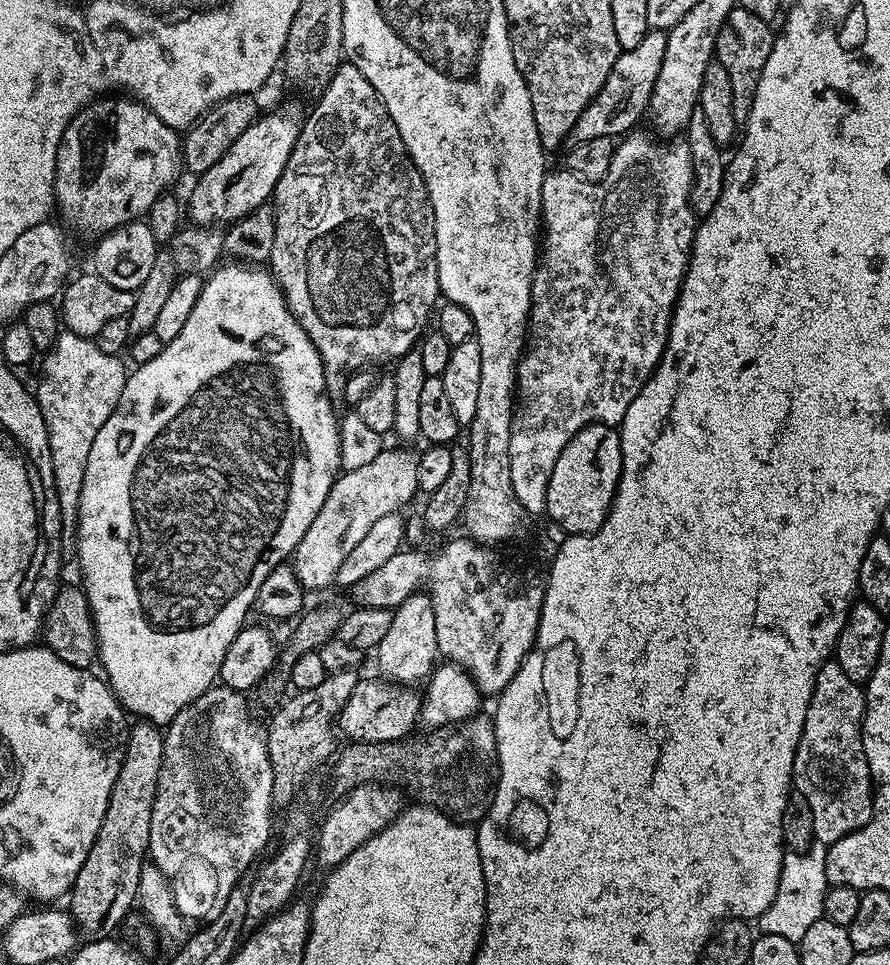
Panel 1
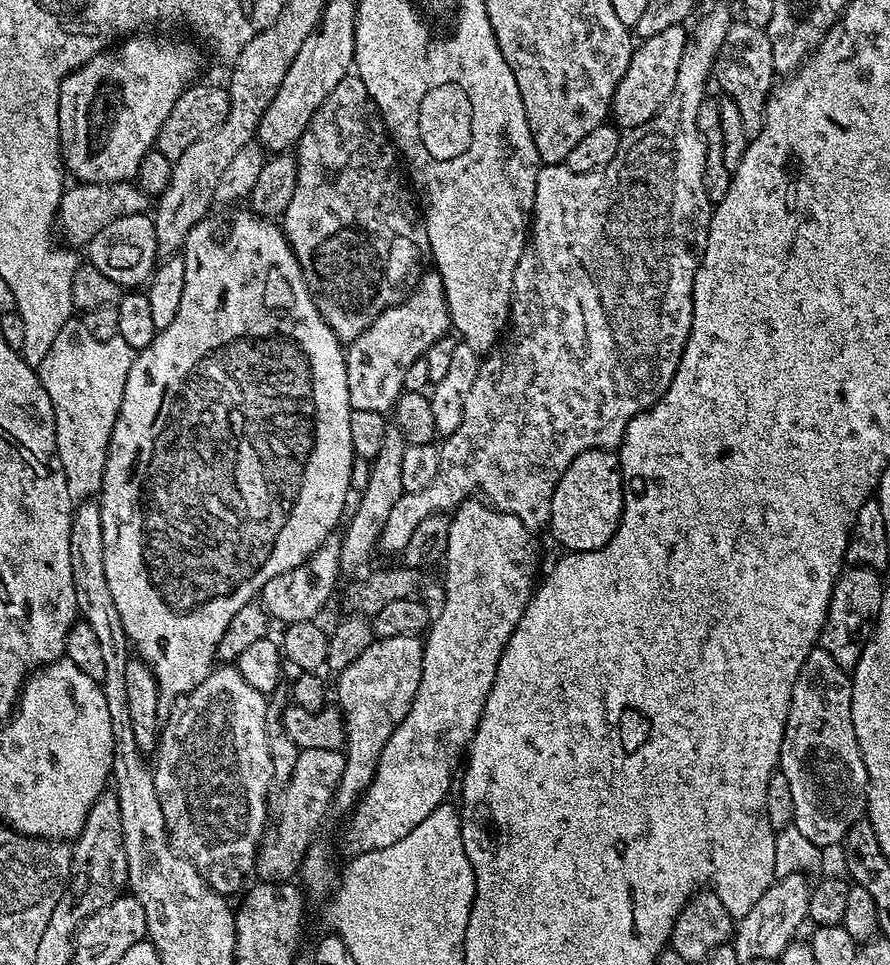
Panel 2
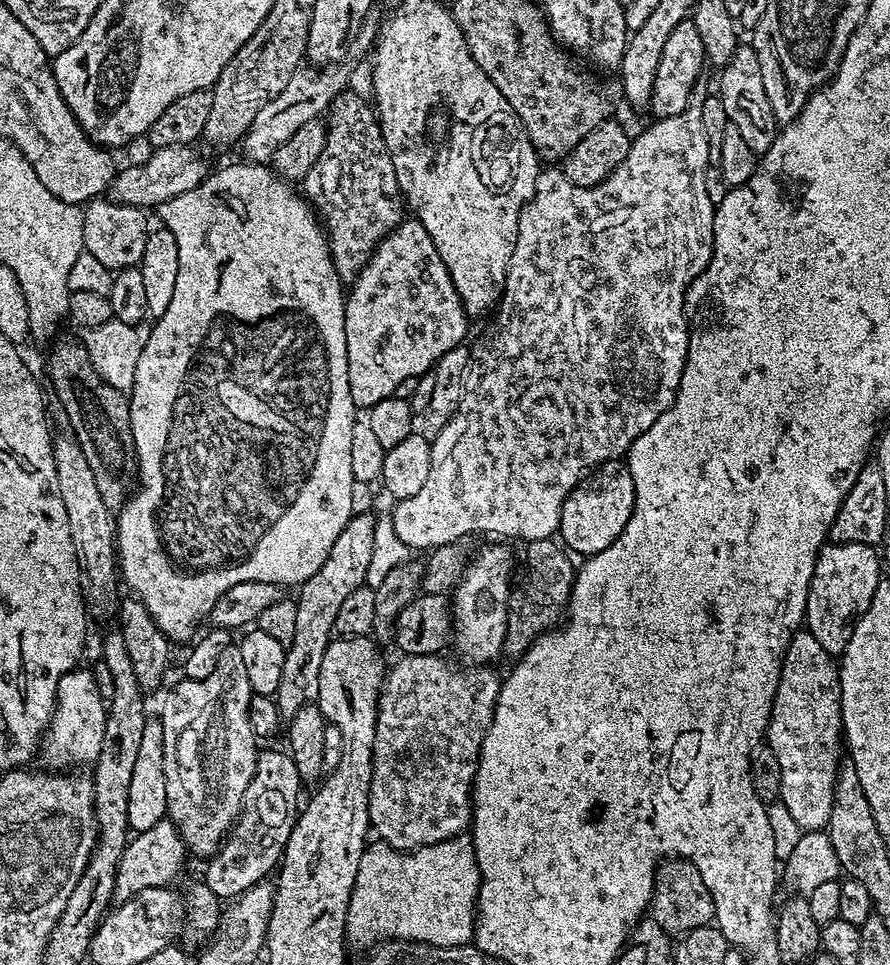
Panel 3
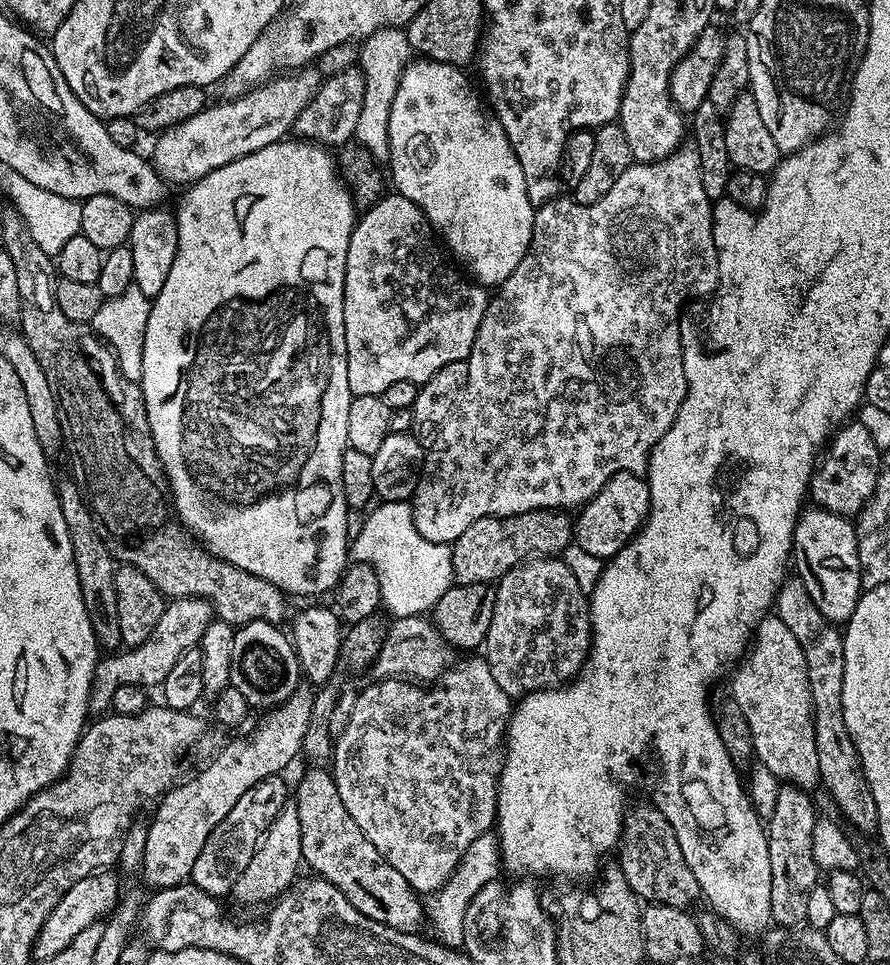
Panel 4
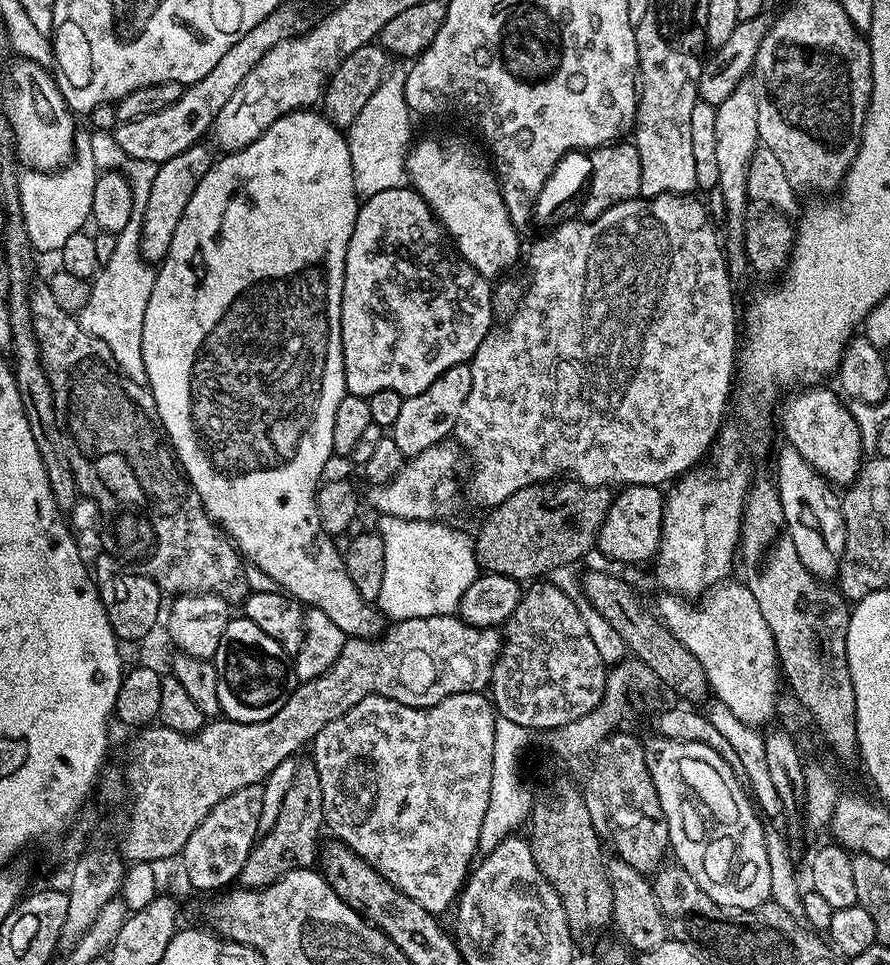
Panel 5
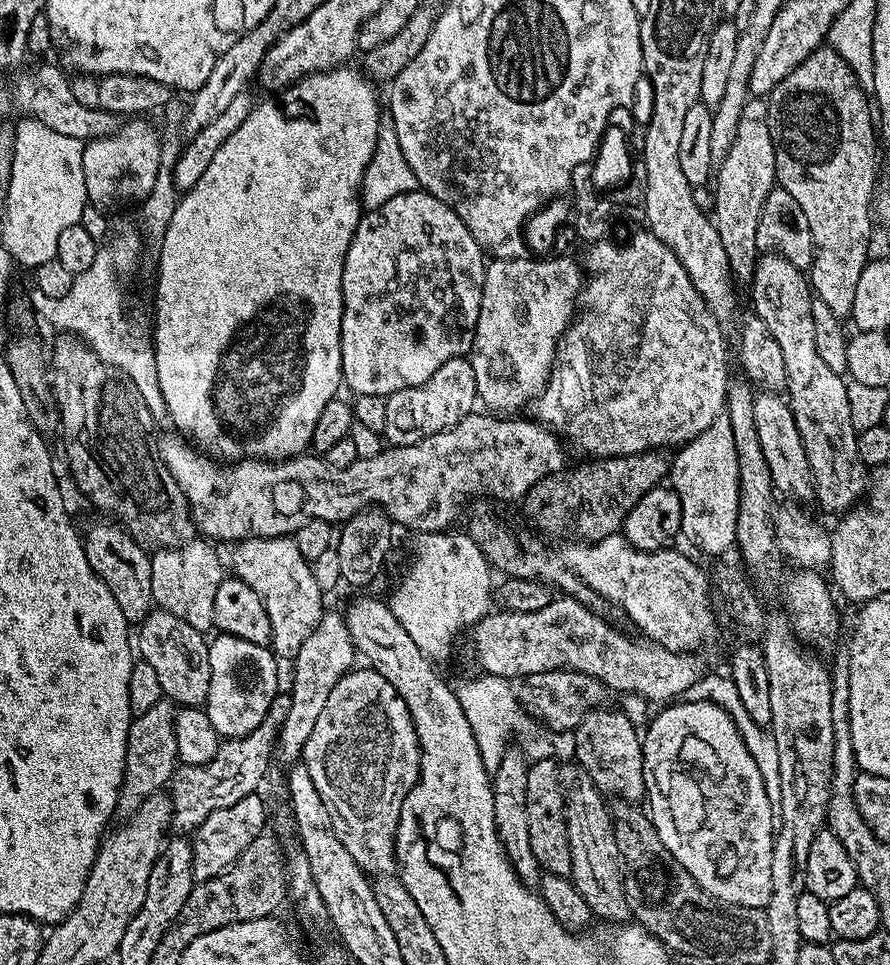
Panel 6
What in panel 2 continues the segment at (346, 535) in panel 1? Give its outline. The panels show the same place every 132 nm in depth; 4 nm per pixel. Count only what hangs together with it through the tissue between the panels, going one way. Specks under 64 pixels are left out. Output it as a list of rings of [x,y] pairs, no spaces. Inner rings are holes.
[[[329,538],[306,562],[288,568],[286,574],[278,574],[278,578],[270,578],[266,586],[262,586],[258,600],[264,605],[269,617],[281,620],[287,626],[294,622],[315,621],[316,615],[328,604],[336,583],[342,579],[340,570],[340,540]]]

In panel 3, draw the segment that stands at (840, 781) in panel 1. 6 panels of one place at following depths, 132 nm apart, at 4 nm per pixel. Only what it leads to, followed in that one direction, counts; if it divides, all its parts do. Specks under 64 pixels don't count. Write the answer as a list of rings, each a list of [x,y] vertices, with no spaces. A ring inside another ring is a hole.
[[[807,630],[792,633],[788,649],[784,655],[784,665],[780,671],[778,690],[772,699],[772,712],[768,716],[766,729],[766,747],[778,758],[781,770],[781,790],[779,801],[790,810],[801,830],[818,832],[827,829],[830,822],[830,810],[834,806],[834,786],[842,763],[842,706],[840,705],[840,669],[837,661],[822,645],[818,638]]]

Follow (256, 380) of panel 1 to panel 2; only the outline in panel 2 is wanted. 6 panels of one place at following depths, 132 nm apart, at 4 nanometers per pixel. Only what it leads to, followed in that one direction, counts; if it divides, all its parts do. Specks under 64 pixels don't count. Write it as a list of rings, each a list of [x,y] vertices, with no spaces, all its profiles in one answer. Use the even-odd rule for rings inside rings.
[[[244,206],[216,210],[203,216],[194,230],[190,230],[183,251],[188,266],[186,287],[182,290],[178,314],[174,314],[174,322],[170,322],[167,331],[172,334],[181,332],[184,340],[158,338],[150,342],[150,346],[137,351],[136,360],[126,378],[122,406],[110,434],[102,486],[98,493],[102,514],[102,550],[110,598],[114,598],[118,618],[122,618],[122,630],[134,645],[135,655],[154,674],[161,701],[164,702],[177,700],[184,693],[194,690],[194,686],[214,671],[218,642],[222,642],[222,634],[226,632],[226,626],[230,626],[230,618],[234,618],[242,606],[253,603],[270,578],[278,578],[278,574],[286,574],[289,567],[306,562],[335,533],[332,531],[336,523],[338,528],[345,515],[344,503],[348,500],[348,487],[352,484],[354,461],[350,442],[352,407],[344,361],[346,348],[322,318],[316,297],[298,266],[298,258],[294,258],[292,247],[284,237],[283,227]]]

